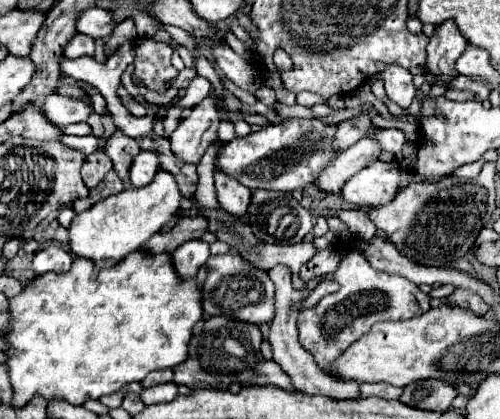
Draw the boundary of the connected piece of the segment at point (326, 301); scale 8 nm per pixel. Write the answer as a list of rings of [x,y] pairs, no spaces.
[[[356,240],[346,248],[332,278],[340,284],[338,292],[324,296],[314,308],[304,308],[298,316],[298,340],[316,358],[318,366],[328,370],[344,350],[362,338],[372,324],[380,320],[406,320],[430,310],[430,296],[424,294],[414,282],[400,274],[376,270],[364,254],[358,252]]]

